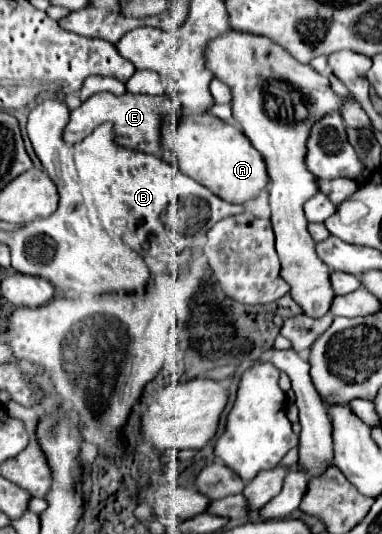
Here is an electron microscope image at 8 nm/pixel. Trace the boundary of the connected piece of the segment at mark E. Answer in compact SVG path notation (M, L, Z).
M99 92L71 112L69 122L63 130L63 140L69 146L75 146L75 142L89 136L97 126L101 126L105 122L111 122L115 142L119 146L139 150L139 152L159 154L161 152L159 124L163 120L163 116L173 116L177 112L179 112L179 104L175 100L171 100L169 96L155 96L153 98L153 96L135 96L135 94L129 94L129 92L123 94L123 96L113 96L111 92Z

